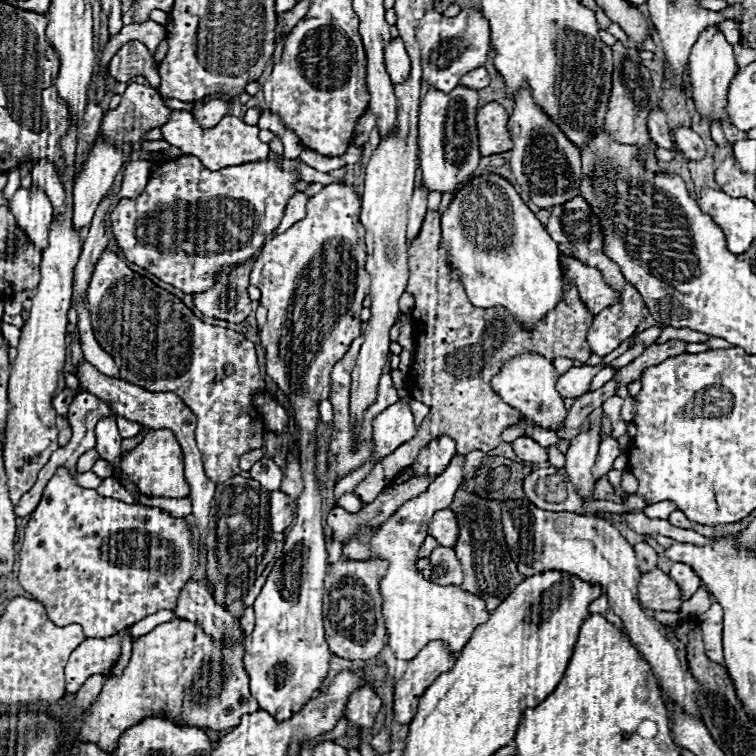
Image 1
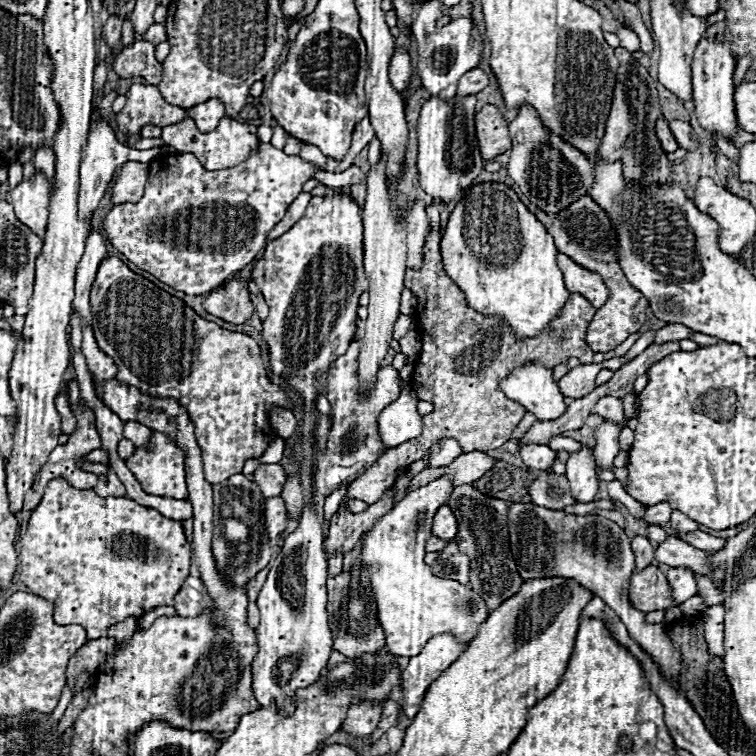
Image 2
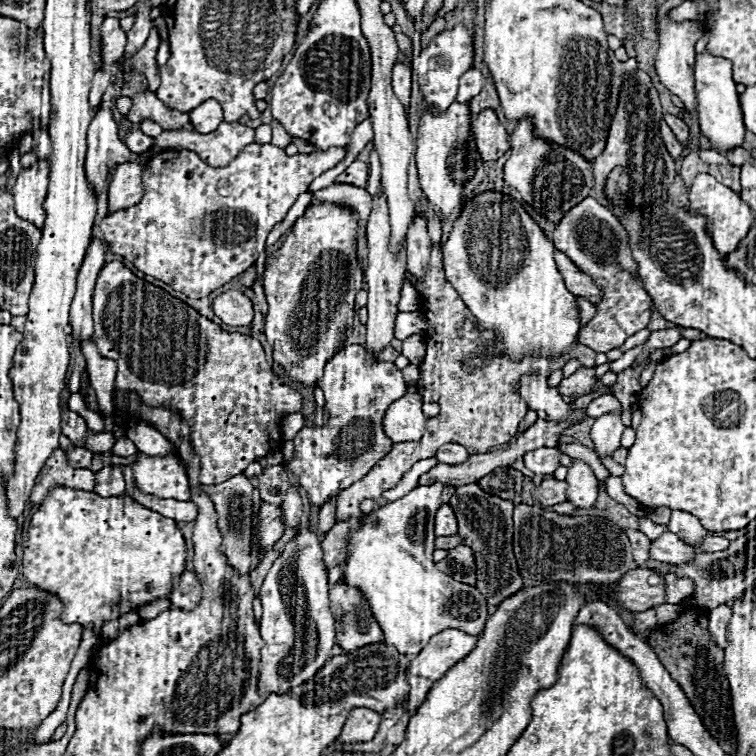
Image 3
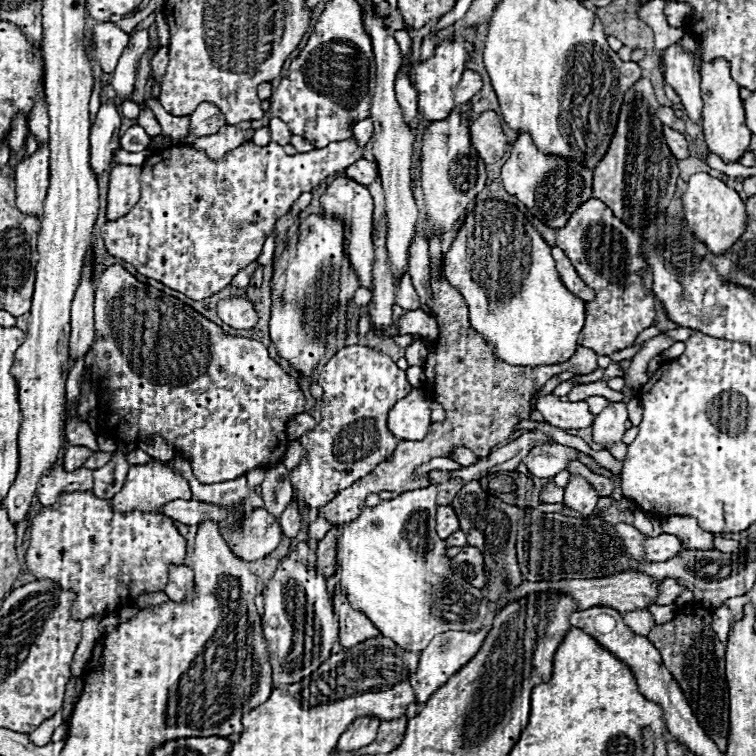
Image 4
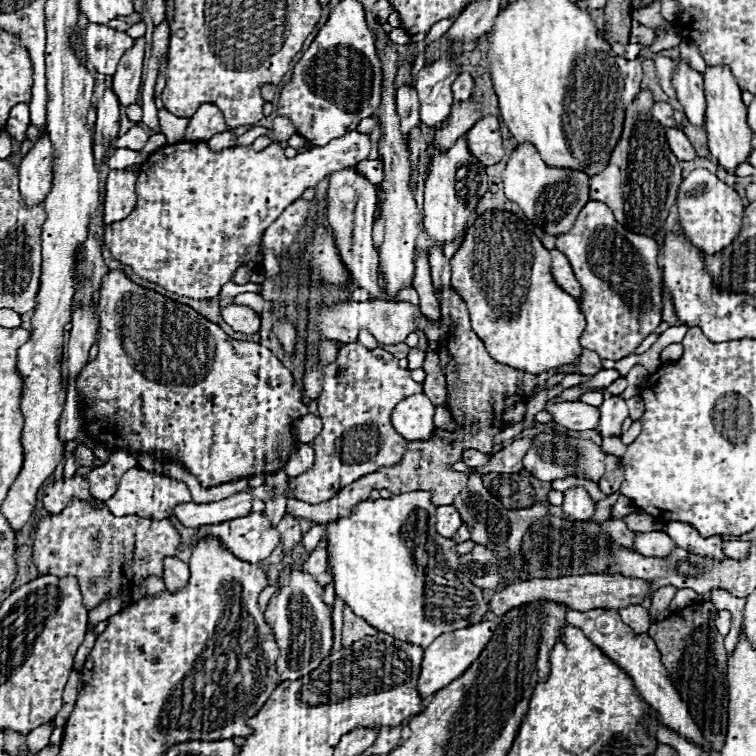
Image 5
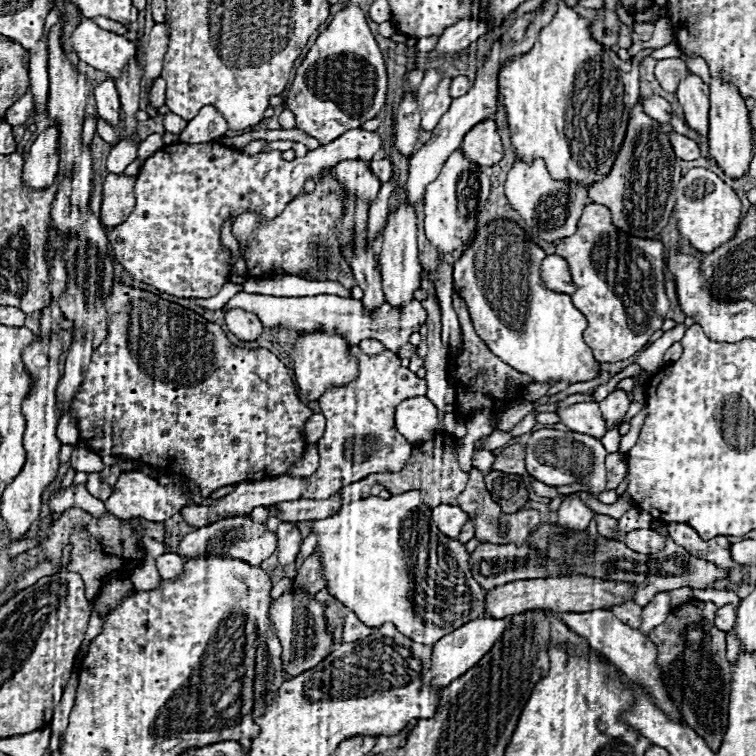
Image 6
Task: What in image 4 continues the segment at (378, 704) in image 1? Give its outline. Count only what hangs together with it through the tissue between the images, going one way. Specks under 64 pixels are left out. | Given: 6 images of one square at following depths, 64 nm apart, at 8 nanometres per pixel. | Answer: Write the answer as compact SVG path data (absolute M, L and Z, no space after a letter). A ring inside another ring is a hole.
M358 716L340 736L336 750L356 750L374 742L380 720L376 716Z

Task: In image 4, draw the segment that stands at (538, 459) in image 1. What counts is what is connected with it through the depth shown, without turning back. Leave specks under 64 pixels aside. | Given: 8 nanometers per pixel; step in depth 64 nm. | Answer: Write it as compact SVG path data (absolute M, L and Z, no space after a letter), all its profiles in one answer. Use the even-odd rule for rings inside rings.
M542 444L532 448L528 456L522 460L538 478L554 478L560 470L568 468L568 460L576 458L576 450L562 444Z

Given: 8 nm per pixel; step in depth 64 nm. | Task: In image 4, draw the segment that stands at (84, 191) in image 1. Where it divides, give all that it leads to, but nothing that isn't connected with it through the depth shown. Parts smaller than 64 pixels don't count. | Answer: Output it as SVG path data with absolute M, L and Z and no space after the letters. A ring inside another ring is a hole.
M104 102L90 128L90 168L102 176L112 166L114 154L120 150L120 116L118 106Z

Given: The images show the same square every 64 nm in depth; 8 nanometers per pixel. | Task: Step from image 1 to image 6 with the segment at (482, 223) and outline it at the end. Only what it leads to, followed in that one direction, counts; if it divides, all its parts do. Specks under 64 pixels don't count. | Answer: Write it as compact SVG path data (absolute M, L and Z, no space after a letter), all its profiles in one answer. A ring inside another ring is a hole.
M510 220L488 222L476 230L464 254L454 262L454 290L466 302L476 334L486 342L494 356L518 372L528 374L538 384L544 384L548 380L584 382L600 372L592 350L582 340L586 318L572 304L572 298L568 294L554 292L542 282L540 266L546 256L548 254L536 242L532 242L518 224Z

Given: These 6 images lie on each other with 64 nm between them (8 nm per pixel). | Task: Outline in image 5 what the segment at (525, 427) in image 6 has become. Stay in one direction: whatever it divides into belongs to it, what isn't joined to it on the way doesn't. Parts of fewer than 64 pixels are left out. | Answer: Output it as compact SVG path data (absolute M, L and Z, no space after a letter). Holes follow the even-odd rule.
M550 388L538 392L534 398L528 400L528 410L526 410L526 418L524 418L526 422L532 422L532 420L534 420L534 414L544 408L544 404L546 404L546 400L548 400L548 390L550 390Z

